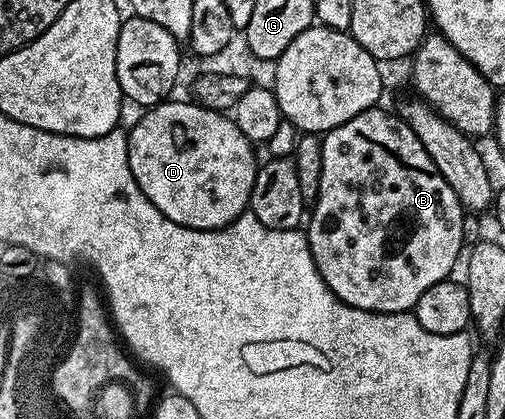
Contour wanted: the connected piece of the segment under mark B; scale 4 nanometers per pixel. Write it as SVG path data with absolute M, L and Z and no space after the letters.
M378 106L369 108L363 114L343 122L343 126L331 129L330 132L324 133L321 141L322 146L322 177L319 178L319 190L316 200L312 201L311 211L307 216L307 235L311 254L323 282L333 291L343 302L347 302L356 308L362 308L368 312L408 312L416 309L419 298L431 286L435 286L440 280L450 279L453 267L457 264L457 259L463 256L463 224L466 213L461 207L459 198L451 186L439 174L435 162L431 162L431 154L423 150L423 142L415 138L411 126L401 119L400 115L384 112L384 107Z

